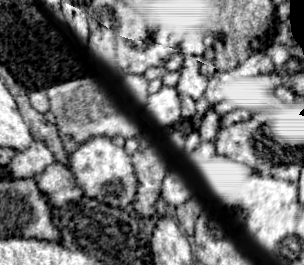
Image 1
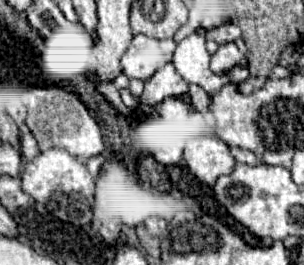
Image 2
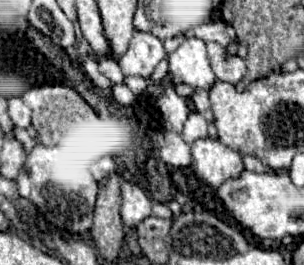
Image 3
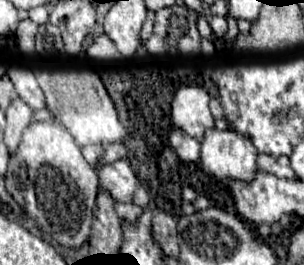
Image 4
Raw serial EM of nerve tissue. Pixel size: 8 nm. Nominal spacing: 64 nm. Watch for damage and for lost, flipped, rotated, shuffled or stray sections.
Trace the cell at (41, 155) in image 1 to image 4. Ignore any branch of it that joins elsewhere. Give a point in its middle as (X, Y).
(17, 116)

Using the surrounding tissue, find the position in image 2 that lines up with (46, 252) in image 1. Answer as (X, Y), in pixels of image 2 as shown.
(19, 255)

